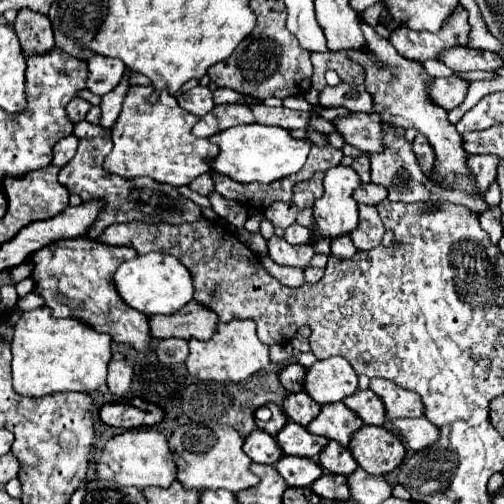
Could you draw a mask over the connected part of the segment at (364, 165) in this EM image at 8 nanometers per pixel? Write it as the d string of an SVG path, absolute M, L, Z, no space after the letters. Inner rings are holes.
M359 156L359 158L355 158L351 166L353 166L353 170L359 174L359 178L361 178L363 184L371 182L371 178L369 178L369 160L367 160L367 156Z

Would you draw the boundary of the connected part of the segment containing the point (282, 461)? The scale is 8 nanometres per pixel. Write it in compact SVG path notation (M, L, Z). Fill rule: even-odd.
M281 456L275 468L283 476L287 486L295 486L295 488L311 486L311 482L323 474L321 466L317 466L315 460L301 456Z

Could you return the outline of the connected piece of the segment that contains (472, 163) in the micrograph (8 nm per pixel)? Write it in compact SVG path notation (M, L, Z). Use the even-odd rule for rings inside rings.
M469 156L469 172L475 176L475 192L485 194L487 188L495 182L497 174L497 156Z

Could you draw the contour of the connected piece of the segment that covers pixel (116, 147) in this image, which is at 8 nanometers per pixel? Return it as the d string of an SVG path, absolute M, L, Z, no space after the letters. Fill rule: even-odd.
M151 86L129 88L123 100L121 114L111 128L113 150L105 158L103 168L123 178L149 176L171 186L187 186L199 174L209 172L205 158L209 158L209 154L217 154L217 146L205 138L195 138L191 134L191 128L199 118L185 112L171 94L161 94L157 104L149 104L147 96L151 94L151 90Z

